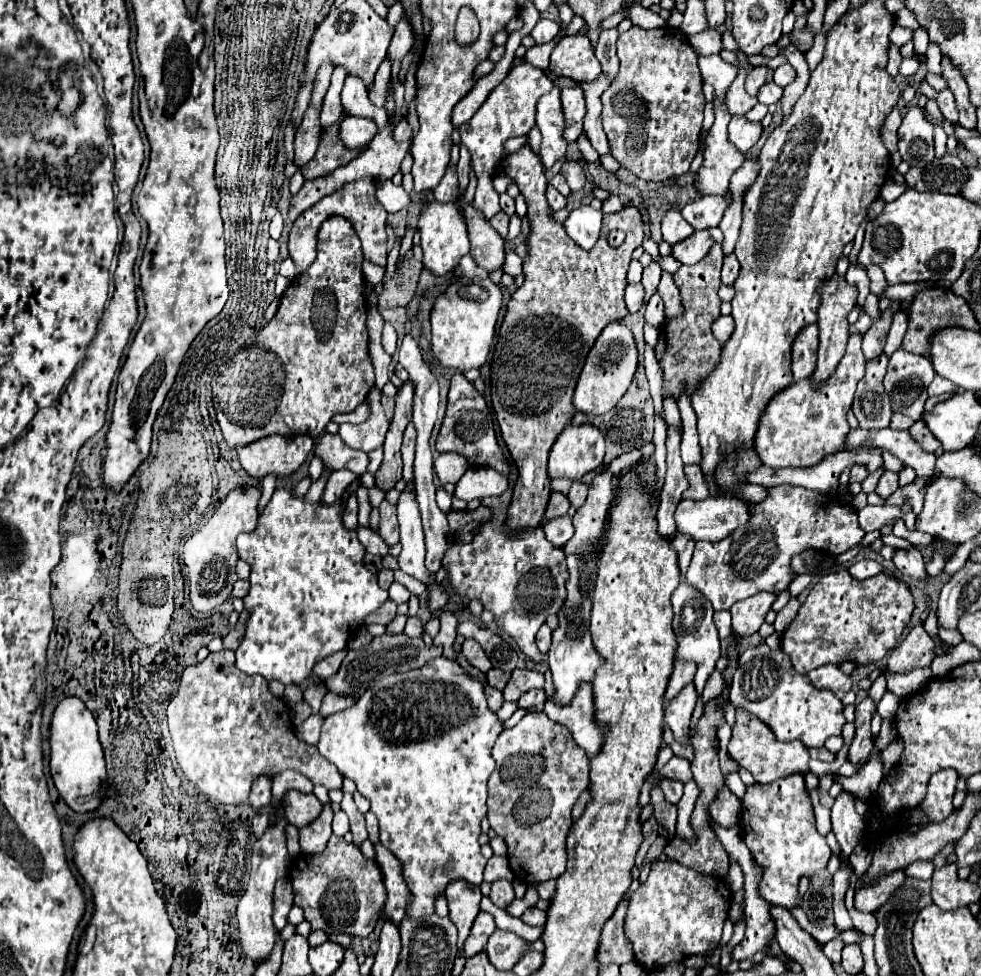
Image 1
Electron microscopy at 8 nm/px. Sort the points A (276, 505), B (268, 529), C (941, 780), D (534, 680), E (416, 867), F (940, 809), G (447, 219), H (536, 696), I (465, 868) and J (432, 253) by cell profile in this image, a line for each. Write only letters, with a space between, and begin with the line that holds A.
A B
C F
D
E I
G J
H

